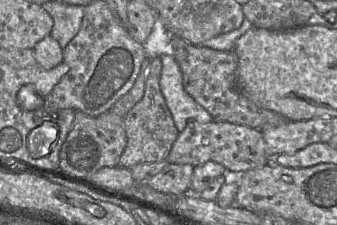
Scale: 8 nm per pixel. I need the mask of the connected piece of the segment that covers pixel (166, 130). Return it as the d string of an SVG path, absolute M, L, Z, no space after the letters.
M160 57L151 60L145 90L142 99L124 116L127 145L123 151L119 166L131 168L137 164L166 161L170 150L178 137L171 112L166 105L160 89L162 61Z

